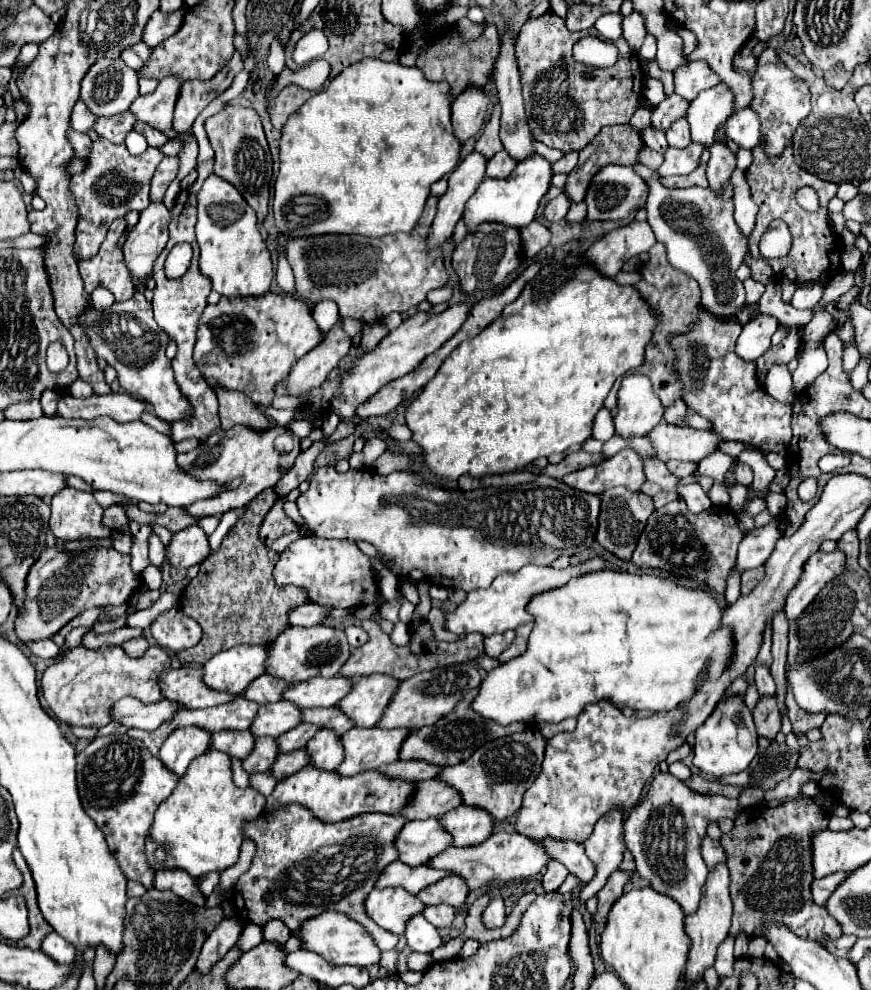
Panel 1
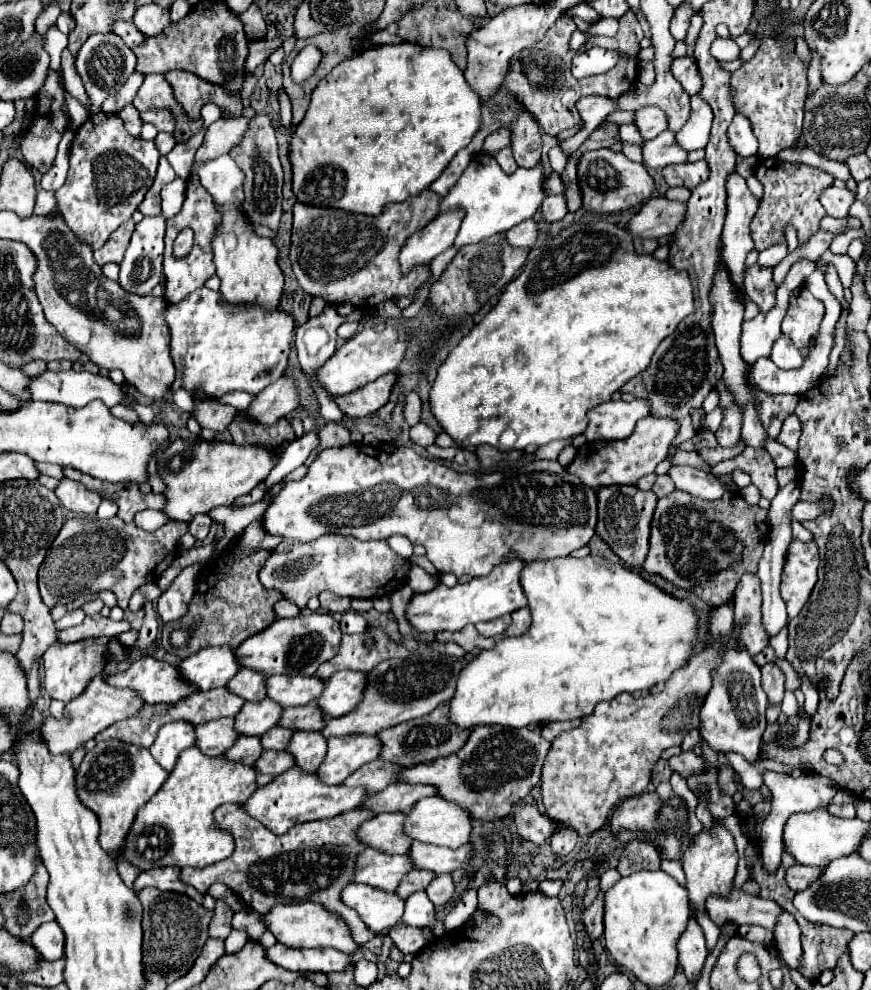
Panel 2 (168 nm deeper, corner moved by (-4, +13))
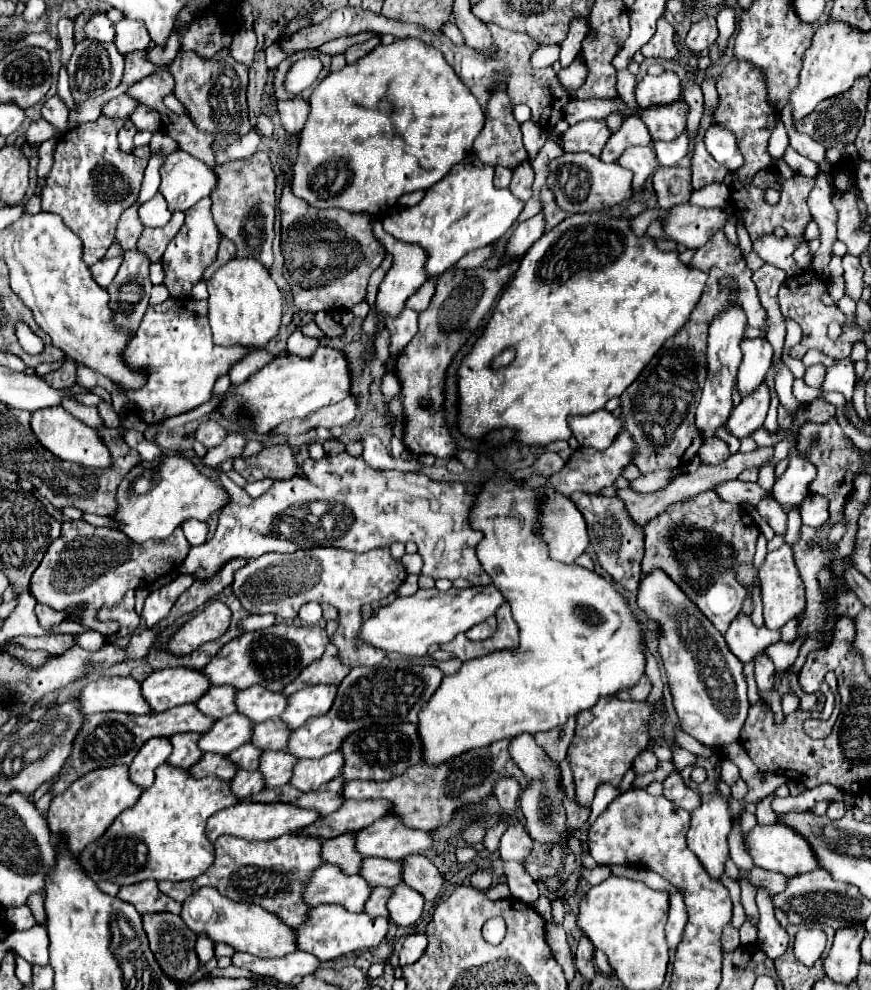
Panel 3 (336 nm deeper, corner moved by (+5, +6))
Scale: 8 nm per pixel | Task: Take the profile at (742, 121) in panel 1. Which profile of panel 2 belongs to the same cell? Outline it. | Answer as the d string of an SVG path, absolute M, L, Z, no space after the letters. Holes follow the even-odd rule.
M744 114L734 116L734 120L728 128L728 138L738 156L754 156L756 154L756 138L750 130L750 120Z

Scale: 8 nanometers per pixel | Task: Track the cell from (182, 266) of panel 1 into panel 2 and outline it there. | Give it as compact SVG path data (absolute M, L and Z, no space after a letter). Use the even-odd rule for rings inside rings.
M184 228L184 230L178 234L176 242L174 242L174 256L176 256L176 258L182 258L186 252L190 252L192 242L194 242L194 232L192 232L190 228Z

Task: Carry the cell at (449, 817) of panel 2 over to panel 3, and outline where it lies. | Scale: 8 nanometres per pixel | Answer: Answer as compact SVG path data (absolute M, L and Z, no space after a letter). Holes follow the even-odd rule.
M389 815L373 825L357 831L355 849L361 857L381 857L399 861L411 853L431 849L433 841L427 831L405 827L397 817Z

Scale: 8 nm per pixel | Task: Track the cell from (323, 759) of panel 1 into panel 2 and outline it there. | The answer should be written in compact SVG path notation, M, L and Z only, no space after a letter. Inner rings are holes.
M296 732L286 750L294 754L302 770L316 772L326 758L326 746L326 738L322 738L320 732Z

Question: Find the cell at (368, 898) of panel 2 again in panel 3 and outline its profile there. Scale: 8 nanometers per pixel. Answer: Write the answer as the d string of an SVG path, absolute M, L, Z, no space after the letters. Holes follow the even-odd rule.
M319 905L309 911L309 921L301 925L301 929L293 929L293 931L295 931L297 949L313 953L321 963L325 963L347 953L377 947L387 935L387 927L389 921L385 917L373 919L365 913L349 913L341 905Z

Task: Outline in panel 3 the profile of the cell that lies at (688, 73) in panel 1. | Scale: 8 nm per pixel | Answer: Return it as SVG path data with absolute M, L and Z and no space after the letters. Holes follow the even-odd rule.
M663 73L659 77L645 75L635 89L637 105L649 107L649 105L667 105L673 103L681 93L679 77L675 73Z

